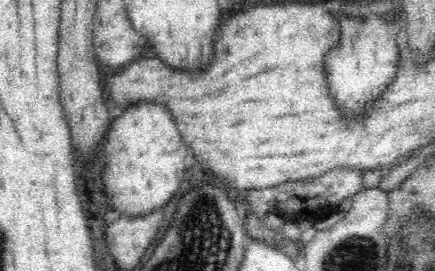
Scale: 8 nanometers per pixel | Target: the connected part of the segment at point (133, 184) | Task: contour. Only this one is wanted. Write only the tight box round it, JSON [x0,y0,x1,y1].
[102,102,188,218]

